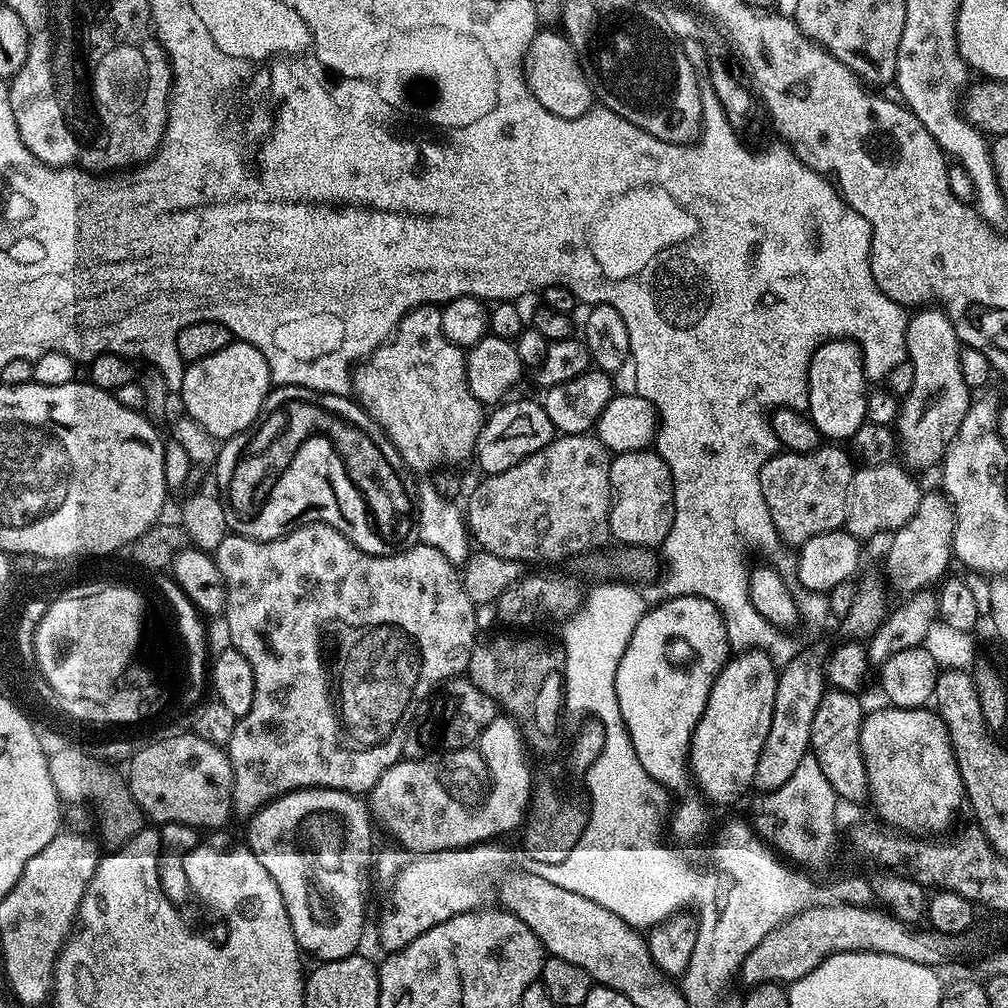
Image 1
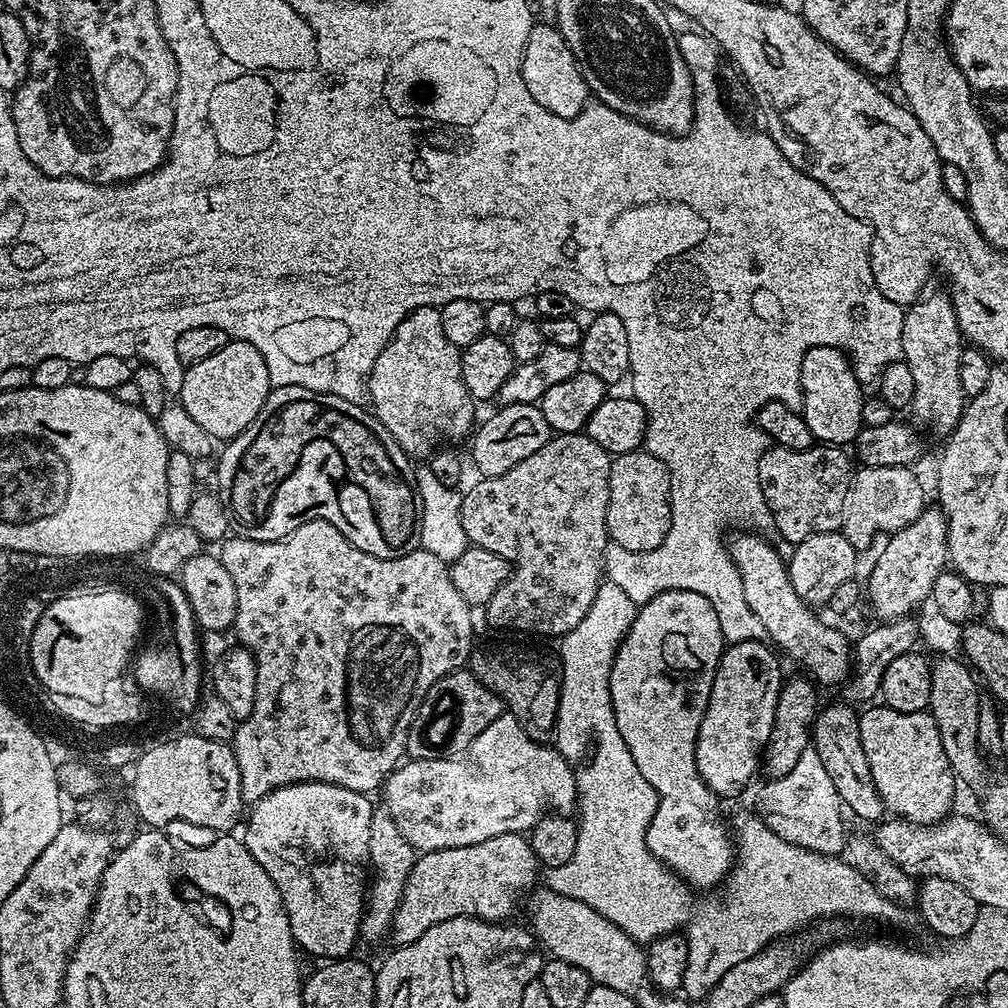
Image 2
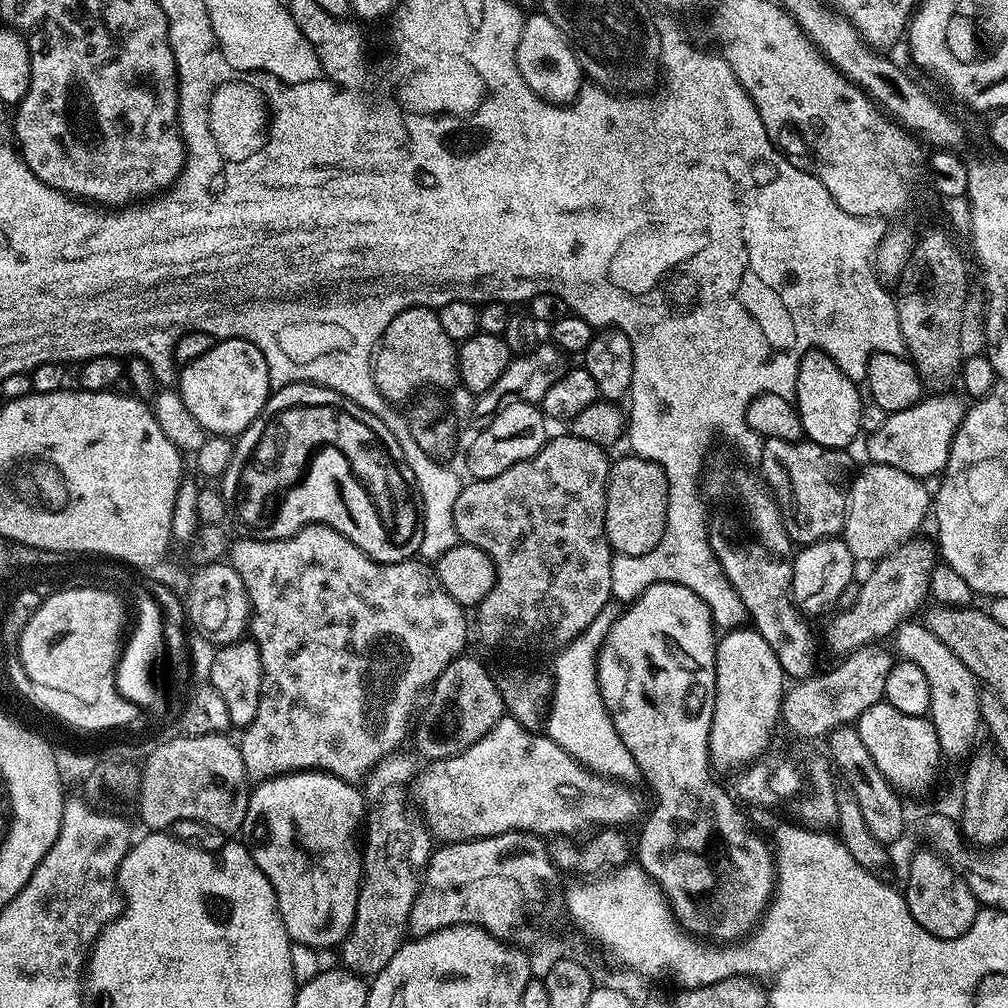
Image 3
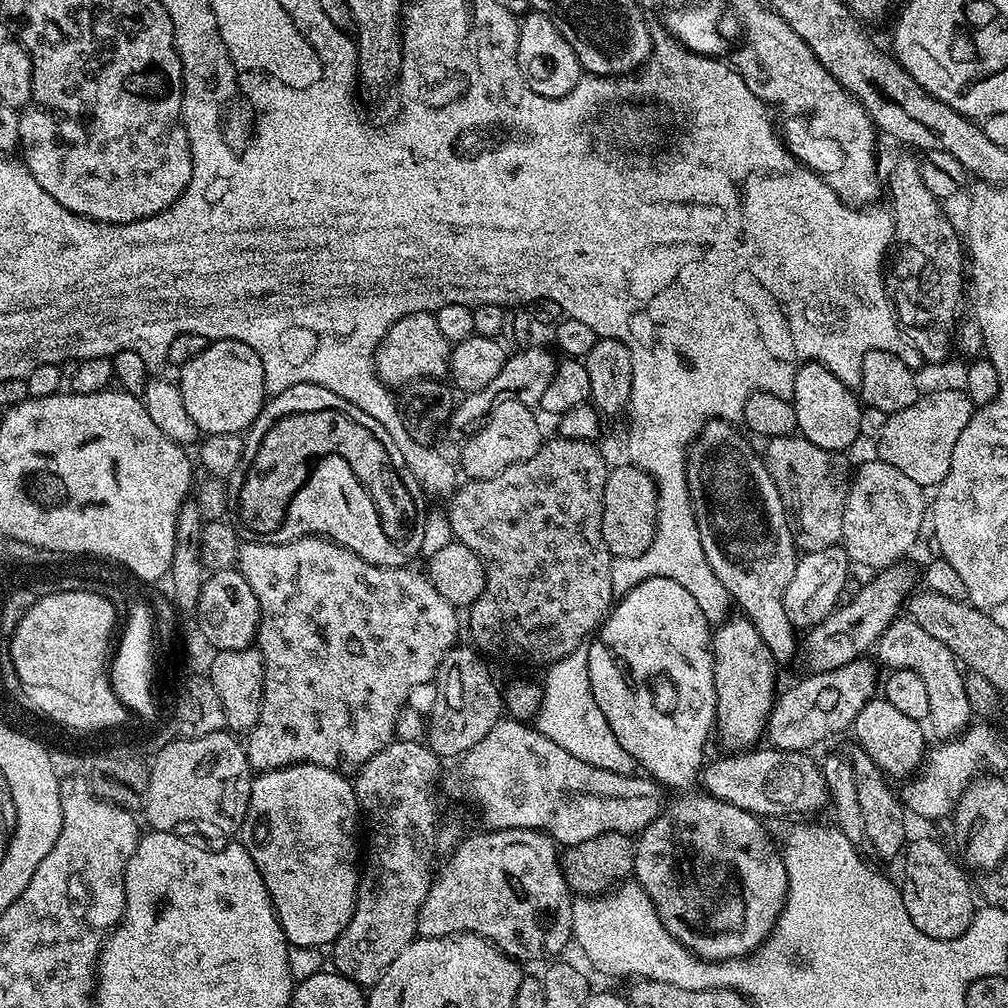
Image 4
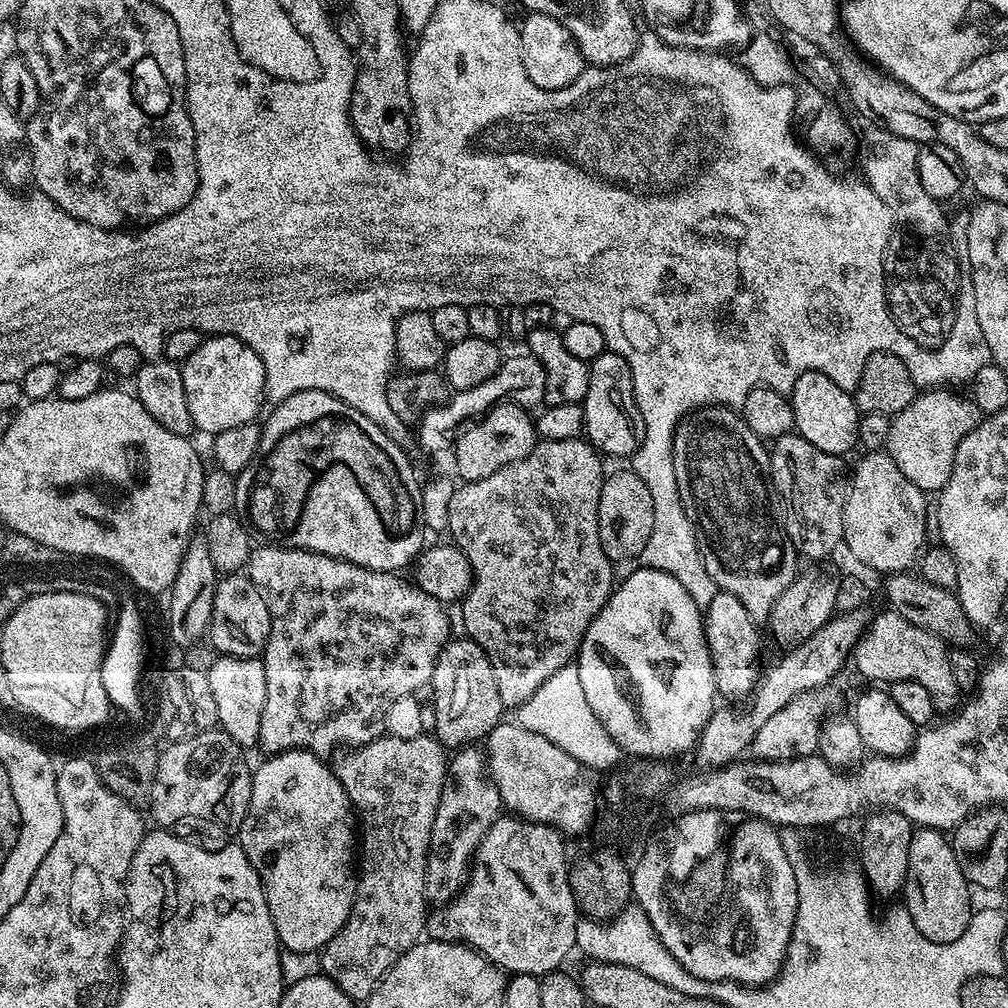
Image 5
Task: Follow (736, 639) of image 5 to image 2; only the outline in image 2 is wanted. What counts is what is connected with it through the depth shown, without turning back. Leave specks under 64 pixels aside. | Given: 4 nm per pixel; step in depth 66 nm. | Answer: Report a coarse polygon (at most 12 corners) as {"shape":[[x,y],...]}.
{"shape":[[764,640],[725,647],[698,774],[738,795],[761,767],[782,685]]}

